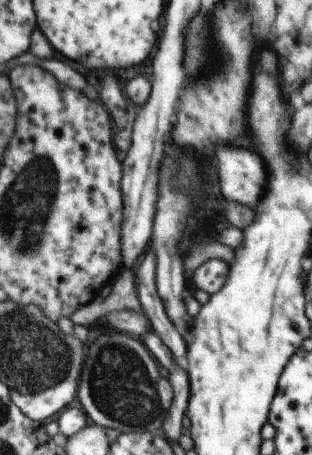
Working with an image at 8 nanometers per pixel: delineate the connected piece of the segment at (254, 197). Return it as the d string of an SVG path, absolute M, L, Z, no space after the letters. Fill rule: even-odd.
M218 146L216 166L222 194L228 200L236 200L254 208L262 196L266 182L266 168L260 156L246 148Z

